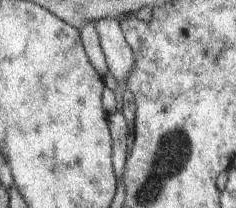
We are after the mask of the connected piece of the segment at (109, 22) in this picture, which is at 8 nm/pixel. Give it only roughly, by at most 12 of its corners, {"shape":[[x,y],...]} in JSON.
{"shape":[[121,21],[97,24],[110,70],[126,87],[137,61]]}

